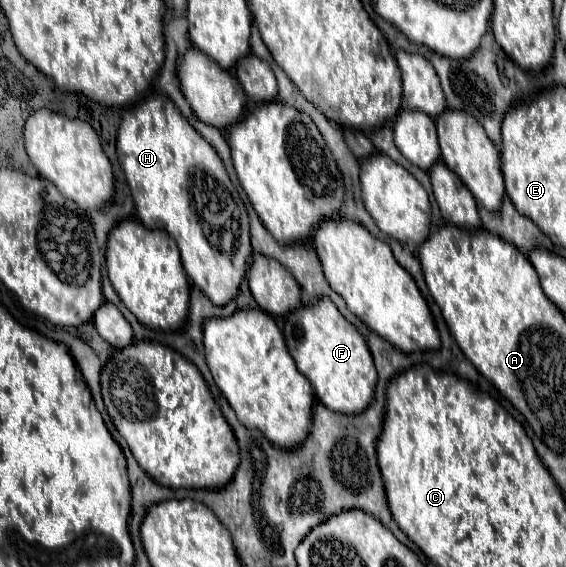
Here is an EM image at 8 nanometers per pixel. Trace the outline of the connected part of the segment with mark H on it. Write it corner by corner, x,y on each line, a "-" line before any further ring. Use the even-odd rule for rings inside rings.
151,95
123,115
117,131
117,155
137,203
141,223
147,229
165,229
181,251
181,263
191,283
197,285
213,305
227,305
237,295
241,281
247,275
253,249
245,205
237,197
217,151
185,121
169,97

